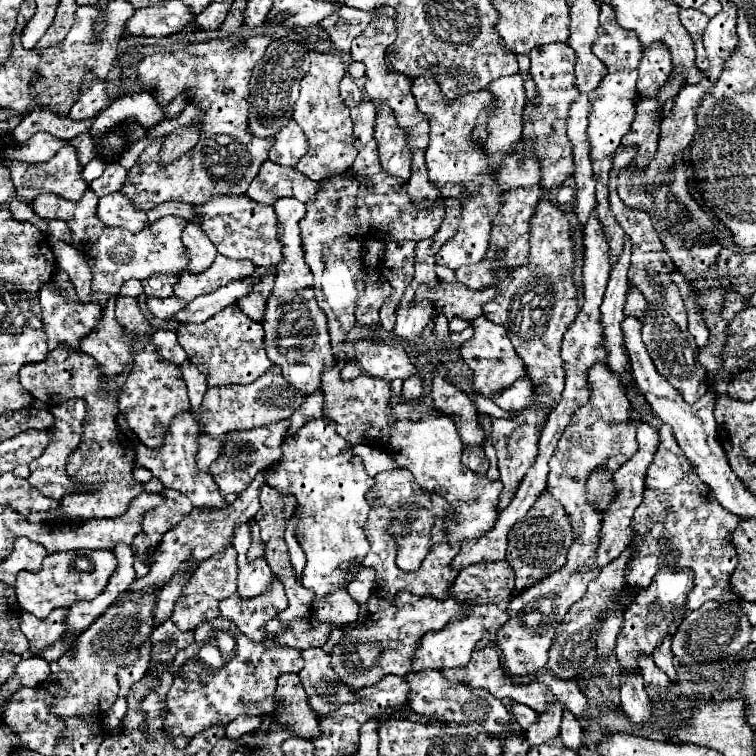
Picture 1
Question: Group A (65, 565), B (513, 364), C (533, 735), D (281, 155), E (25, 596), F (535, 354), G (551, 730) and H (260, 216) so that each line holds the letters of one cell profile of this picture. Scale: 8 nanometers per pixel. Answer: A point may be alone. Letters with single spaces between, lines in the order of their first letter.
A E
B
C G
D
F
H

